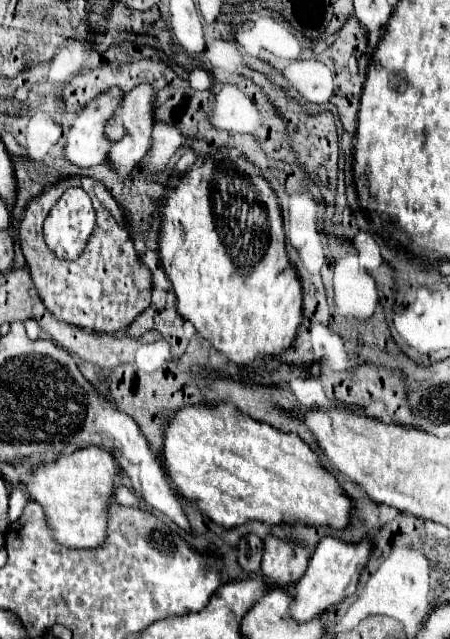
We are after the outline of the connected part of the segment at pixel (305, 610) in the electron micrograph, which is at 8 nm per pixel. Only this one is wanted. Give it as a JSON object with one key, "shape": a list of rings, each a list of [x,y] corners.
{"shape":[[[331,535],[323,537],[313,551],[305,575],[295,587],[295,603],[291,607],[291,617],[299,623],[311,621],[315,615],[327,611],[329,607],[341,603],[341,599],[353,595],[357,591],[359,577],[371,559],[371,551],[373,551],[373,543],[369,537],[361,539],[359,543],[349,543]]]}

